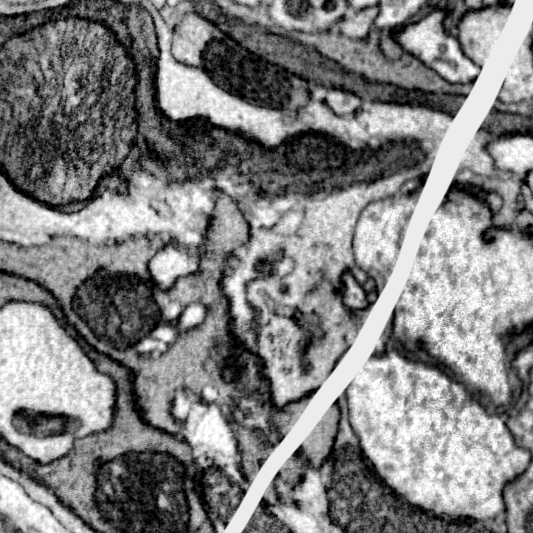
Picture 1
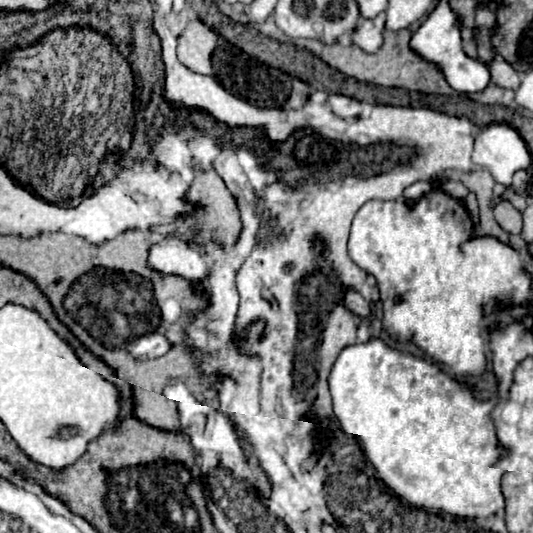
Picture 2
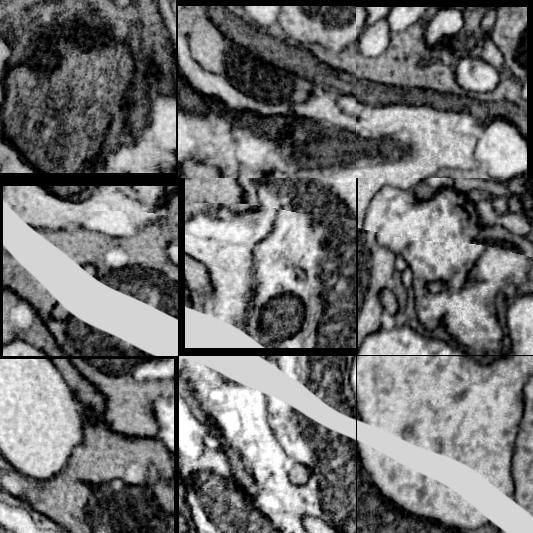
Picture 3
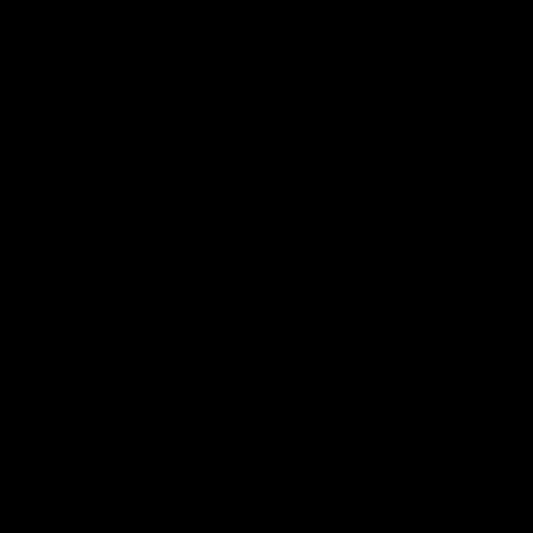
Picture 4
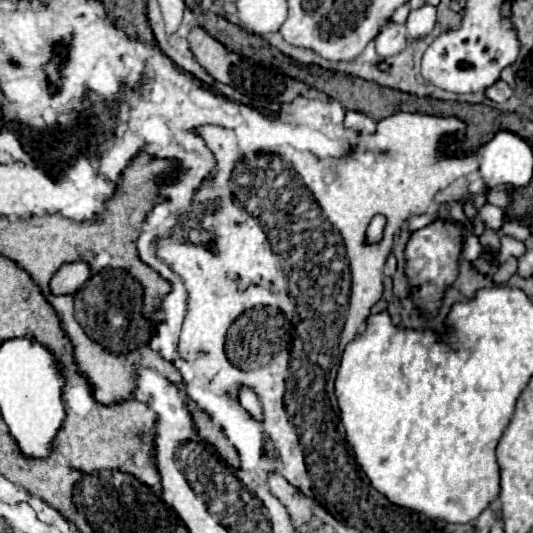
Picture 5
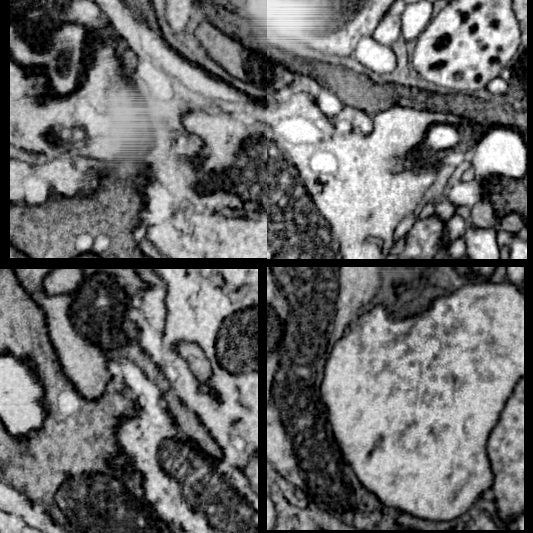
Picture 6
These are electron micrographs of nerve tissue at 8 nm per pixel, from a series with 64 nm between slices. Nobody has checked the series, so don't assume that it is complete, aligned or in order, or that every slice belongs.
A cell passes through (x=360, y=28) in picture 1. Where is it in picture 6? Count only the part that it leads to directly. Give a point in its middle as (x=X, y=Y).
(x=388, y=31)

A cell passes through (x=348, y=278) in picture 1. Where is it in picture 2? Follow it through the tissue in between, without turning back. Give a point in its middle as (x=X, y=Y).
(x=355, y=301)

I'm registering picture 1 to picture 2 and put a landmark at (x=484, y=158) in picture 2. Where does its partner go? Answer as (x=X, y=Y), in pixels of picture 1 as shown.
(x=503, y=166)

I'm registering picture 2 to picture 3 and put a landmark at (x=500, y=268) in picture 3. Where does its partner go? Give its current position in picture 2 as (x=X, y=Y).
(x=474, y=278)

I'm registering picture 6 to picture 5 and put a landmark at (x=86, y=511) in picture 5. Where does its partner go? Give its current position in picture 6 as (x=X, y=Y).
(x=77, y=513)

